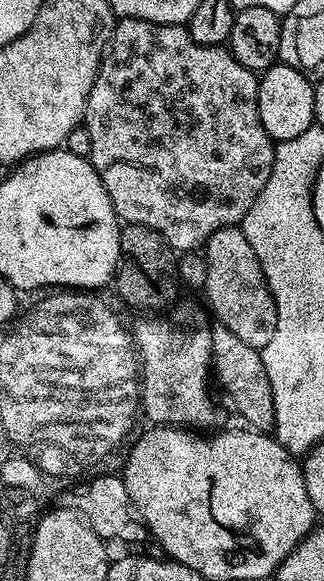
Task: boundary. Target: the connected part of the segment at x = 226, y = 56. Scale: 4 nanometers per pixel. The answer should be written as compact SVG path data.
M124 18L114 23L109 46L101 58L97 77L91 86L91 94L87 98L83 126L89 131L91 138L88 159L93 169L99 174L118 217L125 224L142 224L155 230L173 250L178 250L177 248L200 249L205 241L211 238L211 234L215 234L220 228L240 225L247 210L251 210L259 190L263 190L263 182L271 178L271 166L273 165L275 142L269 137L259 118L257 82L258 77L255 73L243 67L228 47L195 42L191 38L188 27L180 24L156 24L146 20Z

